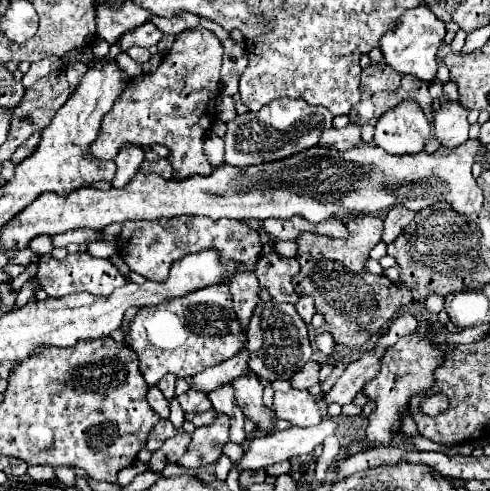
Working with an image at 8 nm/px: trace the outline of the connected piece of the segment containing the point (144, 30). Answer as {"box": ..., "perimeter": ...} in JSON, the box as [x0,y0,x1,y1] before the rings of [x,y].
{"box":[118,22,162,52],"perimeter":[[[146,22],[142,26],[138,26],[138,30],[128,30],[126,34],[122,34],[122,38],[118,38],[118,46],[122,52],[126,52],[128,48],[132,46],[154,46],[158,44],[162,38],[162,32],[152,24],[152,22]]]}

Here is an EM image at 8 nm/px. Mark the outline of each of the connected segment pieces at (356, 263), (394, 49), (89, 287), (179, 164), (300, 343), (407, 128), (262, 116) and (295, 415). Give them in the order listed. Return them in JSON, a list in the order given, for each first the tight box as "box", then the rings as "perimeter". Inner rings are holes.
[{"box":[294,216,412,348],"perimeter":[[[356,216],[346,222],[348,238],[334,240],[320,234],[302,234],[296,240],[300,272],[294,276],[294,288],[300,296],[312,296],[316,310],[324,314],[336,344],[348,348],[374,346],[388,324],[398,316],[400,308],[412,302],[412,294],[404,284],[394,284],[386,276],[366,272],[370,250],[380,242],[382,218]]]},{"box":[380,6,446,82],"perimeter":[[[418,6],[414,10],[406,10],[402,18],[398,18],[396,26],[380,38],[380,50],[384,54],[386,64],[396,70],[398,74],[412,74],[424,82],[430,82],[436,78],[436,52],[440,48],[440,42],[446,34],[446,26],[442,20],[438,20],[426,6]]]},{"box":[36,252,124,298],"perimeter":[[[86,252],[68,254],[62,260],[56,260],[50,254],[44,254],[44,256],[40,256],[40,264],[38,264],[38,274],[36,276],[38,276],[40,288],[50,298],[64,298],[64,296],[76,294],[76,292],[90,292],[90,294],[96,294],[96,296],[108,296],[108,294],[112,294],[114,288],[124,284],[124,276],[112,266],[110,260],[92,258]]]},{"box":[90,30,224,178],"perimeter":[[[184,30],[182,34],[176,36],[176,42],[172,50],[164,56],[156,72],[143,73],[136,78],[132,78],[122,92],[122,98],[114,102],[112,110],[104,116],[102,128],[98,134],[98,140],[90,146],[90,152],[94,158],[100,160],[114,160],[122,144],[136,144],[146,146],[146,144],[164,144],[170,150],[168,160],[172,162],[174,168],[174,178],[188,178],[192,174],[202,174],[208,176],[214,168],[204,156],[204,132],[212,128],[212,120],[200,120],[208,108],[210,102],[214,102],[220,96],[220,66],[222,66],[222,54],[224,46],[216,38],[214,32],[210,30]]]},{"box":[246,302,312,382],"perimeter":[[[260,302],[248,326],[246,350],[250,352],[250,370],[268,382],[290,380],[312,356],[312,346],[308,340],[308,330],[298,316],[294,304]]]},{"box":[374,100,432,154],"perimeter":[[[404,100],[388,110],[374,126],[374,146],[390,154],[422,152],[432,136],[432,126],[414,100]]]},{"box":[224,98,334,168],"perimeter":[[[278,98],[258,112],[238,114],[234,120],[226,124],[228,128],[224,134],[224,164],[246,168],[294,156],[302,150],[308,150],[310,146],[316,146],[322,132],[332,128],[332,118],[334,116],[330,114],[330,110],[322,106],[310,106],[304,100],[290,98]]]},{"box":[274,390,322,426],"perimeter":[[[308,390],[274,392],[274,414],[276,418],[288,420],[293,426],[316,426],[322,414],[316,406],[314,396]]]}]

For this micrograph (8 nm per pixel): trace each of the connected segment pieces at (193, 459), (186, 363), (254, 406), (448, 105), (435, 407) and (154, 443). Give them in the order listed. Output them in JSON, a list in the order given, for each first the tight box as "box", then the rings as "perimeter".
[{"box":[178,414,230,468],"perimeter":[[[218,414],[210,426],[196,428],[190,446],[186,454],[178,460],[178,464],[202,468],[216,462],[222,454],[222,446],[230,440],[228,430],[230,430],[230,420],[226,414]]]},{"box":[124,284,246,386],"perimeter":[[[216,284],[189,293],[179,298],[179,302],[142,307],[130,328],[124,330],[124,342],[138,354],[144,380],[154,386],[168,372],[178,378],[188,378],[232,358],[246,342],[246,334],[240,330],[232,310],[228,286]]]},{"box":[232,376,272,432],"perimeter":[[[240,376],[232,380],[232,386],[236,390],[236,404],[242,408],[244,416],[252,420],[256,428],[272,432],[272,410],[262,402],[262,382],[256,376]]]},{"box":[434,102,468,148],"perimeter":[[[444,102],[434,118],[434,134],[442,146],[454,148],[468,140],[468,110],[460,102]]]},{"box":[420,394,448,416],"perimeter":[[[436,394],[436,396],[424,398],[420,404],[420,410],[422,410],[422,414],[434,416],[434,414],[442,414],[442,410],[446,410],[446,406],[448,406],[446,398],[442,398],[442,394]]]},{"box":[146,420,178,452],"perimeter":[[[158,420],[158,424],[150,432],[152,434],[148,434],[148,442],[146,442],[146,450],[148,452],[158,450],[168,438],[172,438],[172,436],[178,434],[178,430],[172,426],[170,420]]]}]

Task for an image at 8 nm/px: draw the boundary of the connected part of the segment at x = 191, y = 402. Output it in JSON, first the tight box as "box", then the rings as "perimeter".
{"box":[178,390,212,412],"perimeter":[[[188,390],[188,392],[180,394],[178,402],[180,402],[184,412],[206,412],[206,410],[212,410],[212,404],[210,404],[208,396],[202,394],[202,392],[194,392],[194,390]]]}

